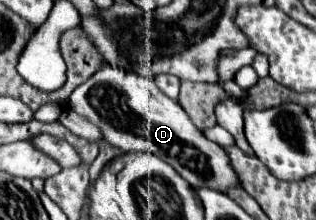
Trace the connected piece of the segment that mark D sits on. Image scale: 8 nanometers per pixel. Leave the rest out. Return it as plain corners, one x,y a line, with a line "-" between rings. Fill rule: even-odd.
101,63
101,67
85,83
75,87
69,97
69,107
93,123
107,143
119,147
121,151
159,155
193,187
209,187
223,193
233,187
241,187
227,151
221,145
205,139
183,107
177,101
167,99
153,79
125,71
111,63

